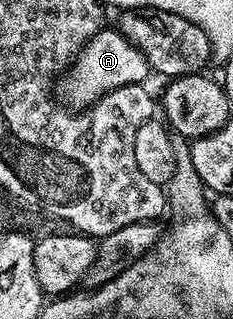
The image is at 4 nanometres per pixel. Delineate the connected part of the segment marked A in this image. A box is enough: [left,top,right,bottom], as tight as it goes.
[64,28,151,108]

